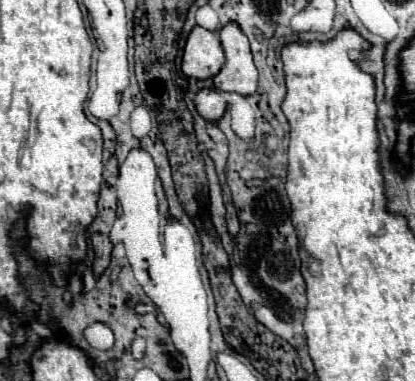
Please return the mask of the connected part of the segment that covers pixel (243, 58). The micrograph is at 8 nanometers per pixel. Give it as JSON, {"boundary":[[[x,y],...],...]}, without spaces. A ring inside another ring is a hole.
{"boundary":[[[227,24],[221,32],[221,46],[225,50],[225,66],[213,78],[213,84],[221,92],[237,92],[243,96],[257,90],[257,68],[249,50],[249,40],[237,24]]]}

